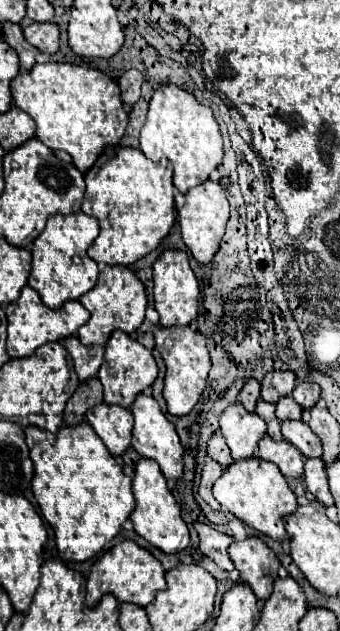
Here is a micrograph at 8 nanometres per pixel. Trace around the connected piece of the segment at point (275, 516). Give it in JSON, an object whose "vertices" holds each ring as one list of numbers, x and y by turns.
{"vertices":[[252,456,252,460,236,460,228,468,224,468,224,474,216,480,212,492,224,510,232,512,256,532,268,534,276,540,284,540,288,536,282,516,296,510,296,496,282,472,278,472,276,464,270,464,268,460,262,460,258,456]]}

